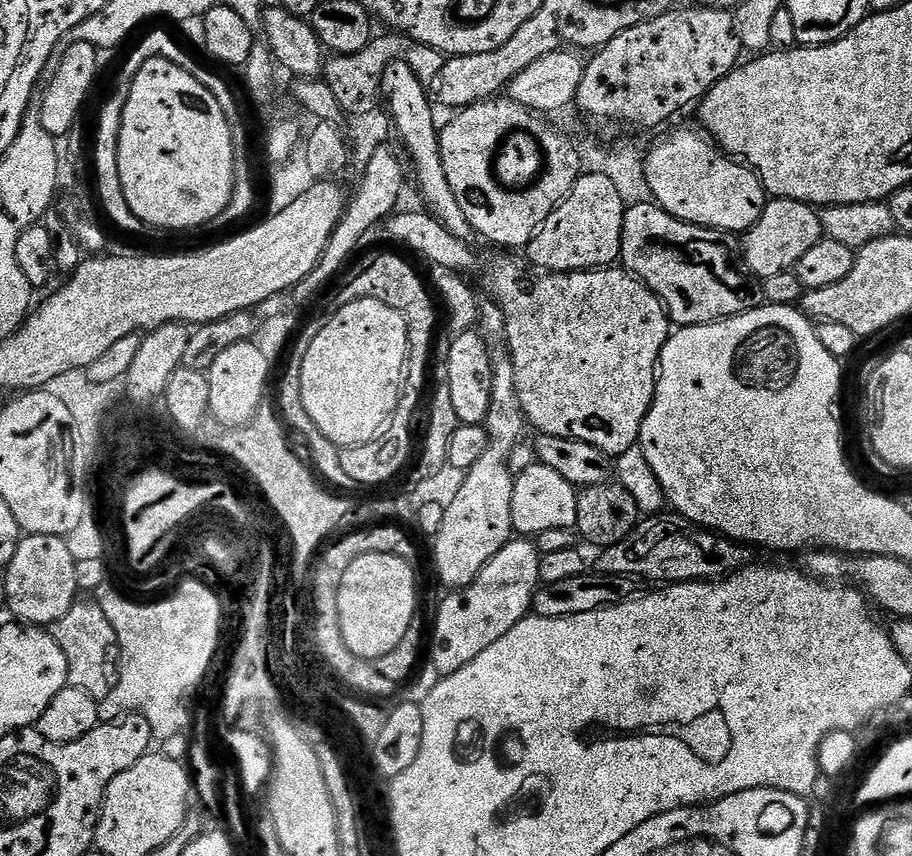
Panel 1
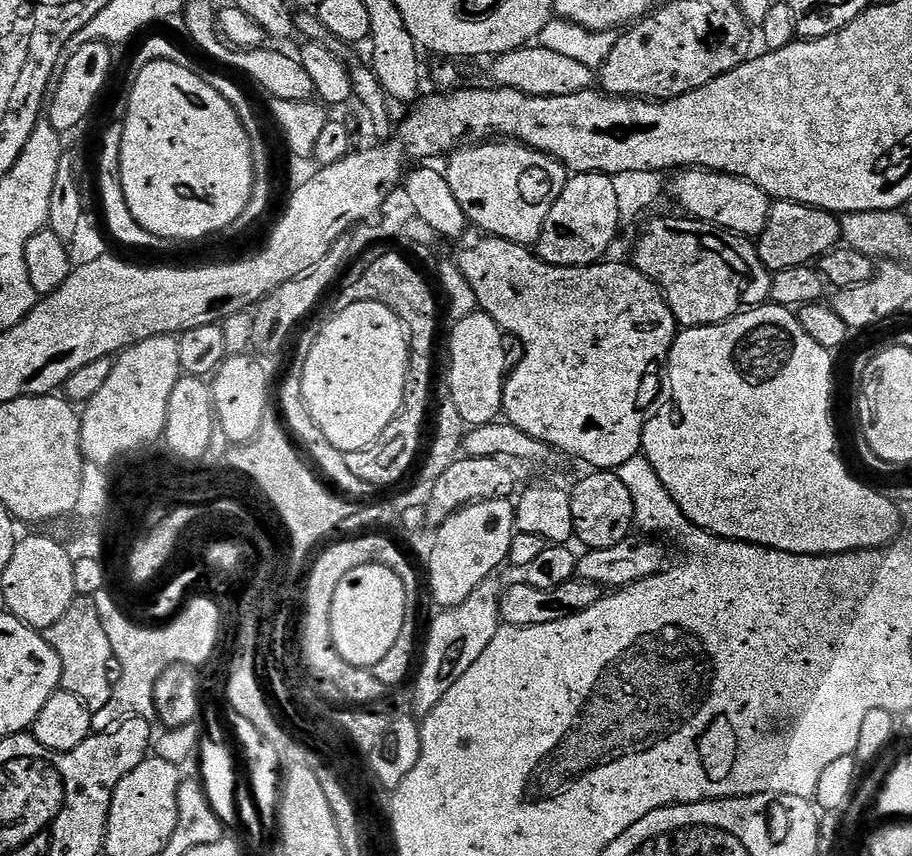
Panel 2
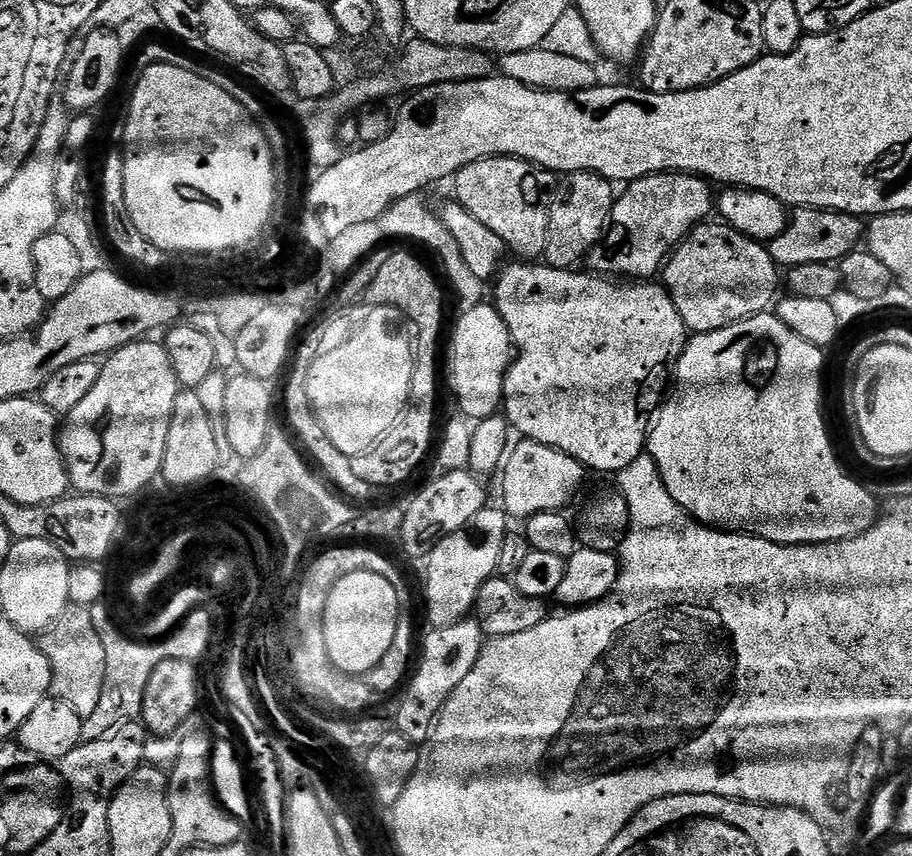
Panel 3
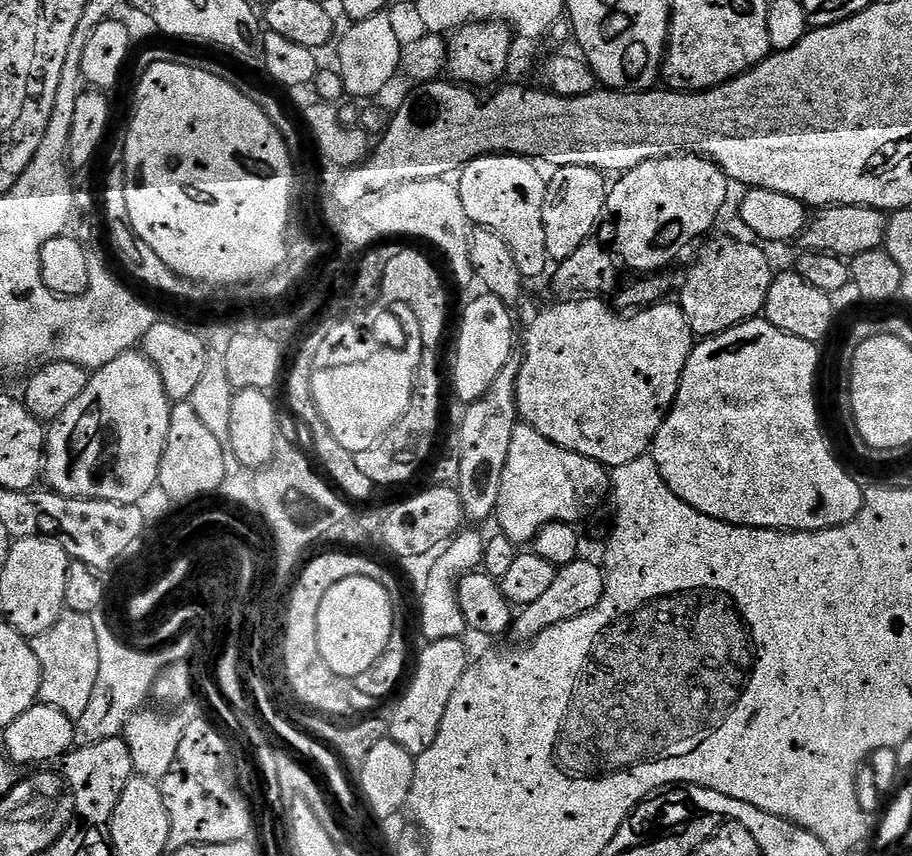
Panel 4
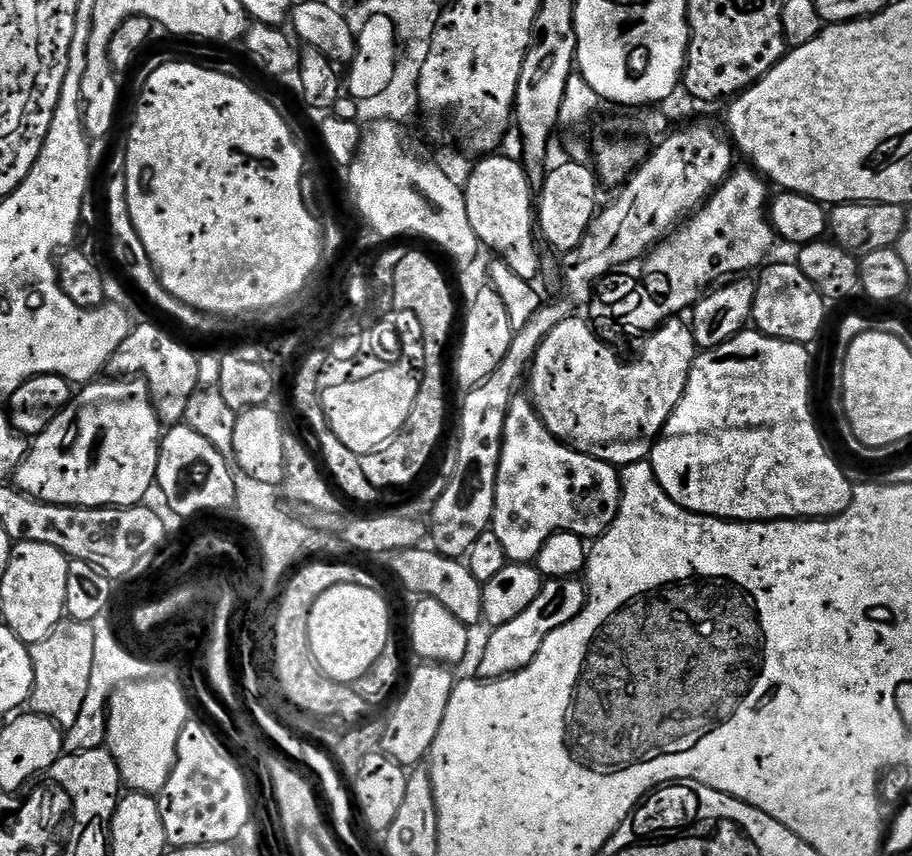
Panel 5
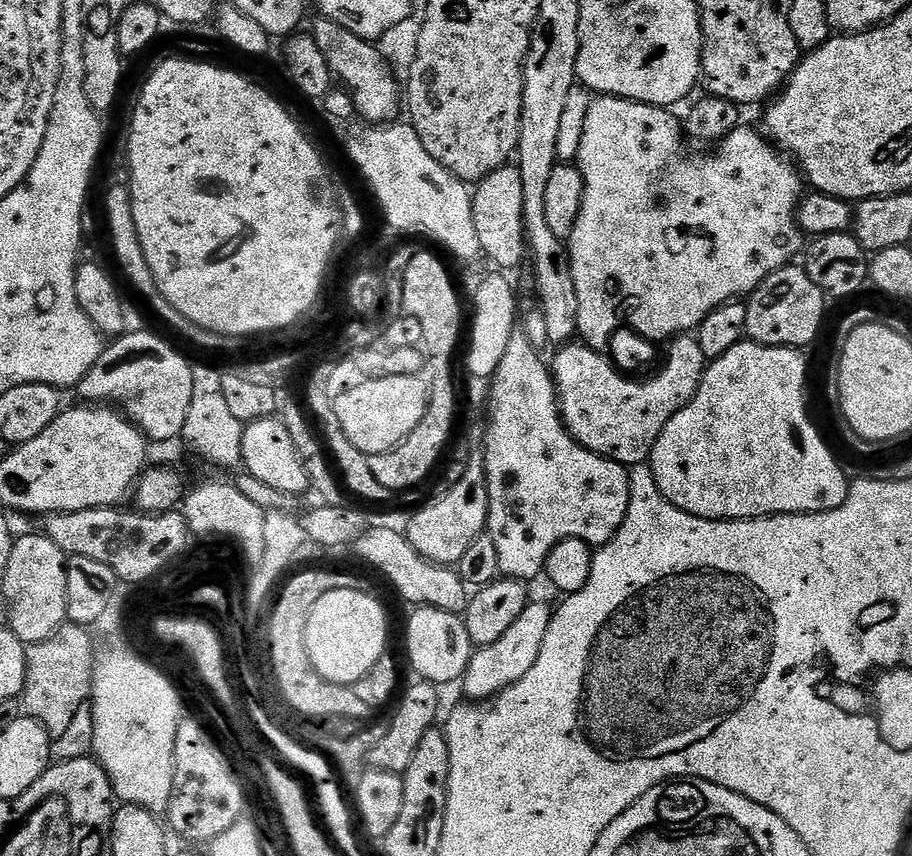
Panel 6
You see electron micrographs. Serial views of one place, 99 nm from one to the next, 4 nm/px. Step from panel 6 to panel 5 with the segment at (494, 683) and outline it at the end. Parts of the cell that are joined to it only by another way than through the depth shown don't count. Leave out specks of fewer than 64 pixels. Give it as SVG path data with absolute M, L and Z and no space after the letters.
M545 579L538 598L534 598L534 602L530 602L530 606L526 606L526 610L522 610L518 618L513 618L512 621L491 629L492 637L485 642L484 653L480 656L479 679L500 680L503 676L509 676L530 666L542 642L546 642L546 638L551 632L558 630L558 626L566 626L566 622L578 618L587 600L588 590L583 579Z

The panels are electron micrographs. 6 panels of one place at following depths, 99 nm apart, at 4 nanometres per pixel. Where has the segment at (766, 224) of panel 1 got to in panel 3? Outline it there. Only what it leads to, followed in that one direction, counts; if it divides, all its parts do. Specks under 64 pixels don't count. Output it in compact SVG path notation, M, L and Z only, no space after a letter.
M798 208L788 217L788 225L778 238L774 238L767 245L772 261L781 269L787 270L794 266L802 266L806 262L826 262L836 264L845 260L852 252L861 247L866 236L866 224L861 217L851 216L848 212L831 212L828 208Z

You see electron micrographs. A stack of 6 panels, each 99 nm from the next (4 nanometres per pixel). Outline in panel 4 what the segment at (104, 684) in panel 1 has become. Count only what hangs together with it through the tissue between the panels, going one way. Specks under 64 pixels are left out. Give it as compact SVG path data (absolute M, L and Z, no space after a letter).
M65 611L58 622L50 626L50 630L31 637L30 643L40 663L39 703L54 706L54 710L62 710L62 714L66 714L66 718L73 722L82 718L90 697L94 695L94 682L98 682L98 633L94 630L91 615L87 612Z

